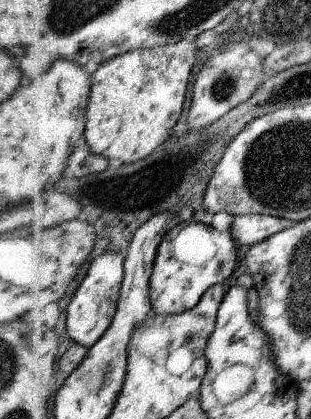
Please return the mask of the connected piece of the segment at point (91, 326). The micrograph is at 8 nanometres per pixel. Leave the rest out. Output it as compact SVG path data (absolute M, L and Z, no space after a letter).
M108 253L90 263L88 276L82 281L68 307L67 343L76 343L91 349L111 329L119 309L126 274L126 259L118 253Z

